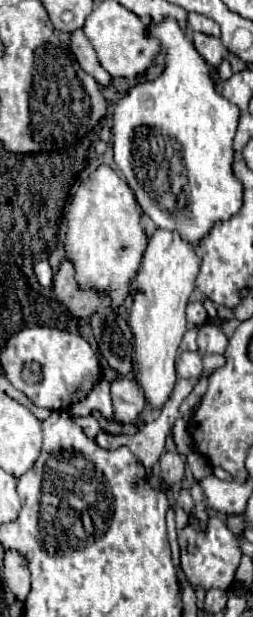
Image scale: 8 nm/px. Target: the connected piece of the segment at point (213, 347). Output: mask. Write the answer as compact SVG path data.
M208 322L200 328L198 332L198 352L200 354L222 354L226 350L226 344L228 344L228 338L216 324Z

